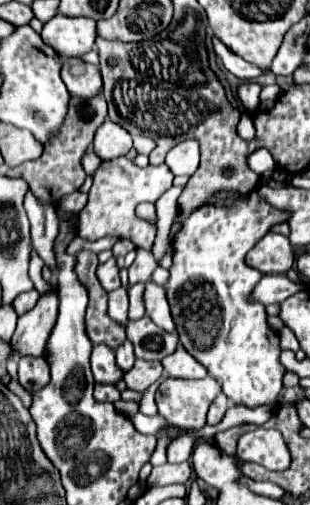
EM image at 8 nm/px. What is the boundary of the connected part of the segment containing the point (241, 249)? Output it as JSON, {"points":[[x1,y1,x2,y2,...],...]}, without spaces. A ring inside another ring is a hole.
{"points":[[258,190,250,192,250,196,240,196,230,206,202,206,194,210,180,226,174,236,174,254,170,266,170,278,164,284,166,296,170,302,172,318,176,322,176,330,182,346,222,384,222,392,240,406,256,408,264,404,272,404,278,400,282,390,282,378,286,368,280,364,280,336,266,322,266,308,262,304,252,304,250,292,254,284,262,278,262,274,254,268,248,268,244,258,254,244,266,236,276,224,288,222,290,212,278,210,270,206]]}

